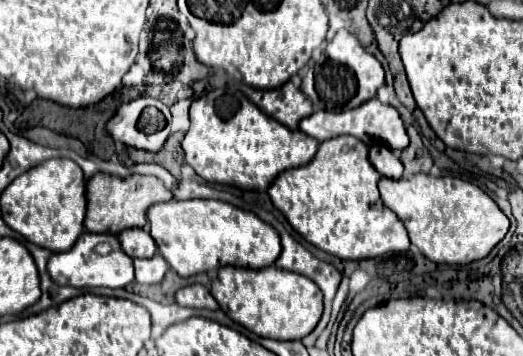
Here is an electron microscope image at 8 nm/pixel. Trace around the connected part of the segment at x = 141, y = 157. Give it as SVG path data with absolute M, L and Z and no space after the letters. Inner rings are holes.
M179 133L171 135L165 143L165 147L157 153L147 153L147 151L139 151L139 149L129 149L127 157L131 159L131 163L157 163L163 165L165 169L169 169L177 179L181 179L181 165L185 163L183 159L183 149L181 149L181 137Z

